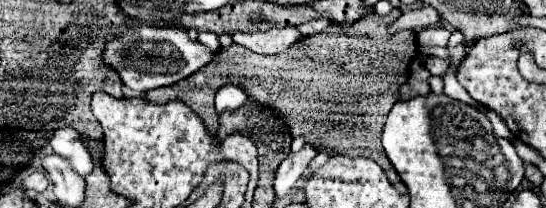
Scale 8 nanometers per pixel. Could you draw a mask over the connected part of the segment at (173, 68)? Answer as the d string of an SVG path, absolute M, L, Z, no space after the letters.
M138 25L138 27L126 27L122 35L110 43L106 43L104 59L106 65L114 67L118 75L122 77L124 85L146 93L156 87L174 85L206 63L212 61L212 51L208 51L200 41L192 41L184 29L178 27L154 27L154 25Z

